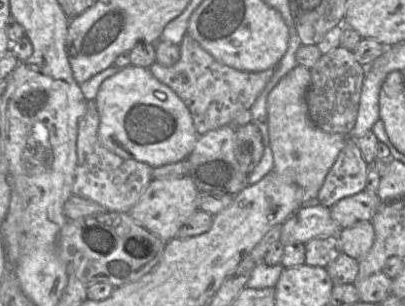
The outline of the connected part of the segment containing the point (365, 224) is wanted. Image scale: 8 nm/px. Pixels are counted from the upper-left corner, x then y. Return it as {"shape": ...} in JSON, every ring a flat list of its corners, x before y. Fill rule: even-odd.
{"shape":[[361,221,342,229,337,236,342,252,360,260,371,249,375,239,375,232,370,221]]}

